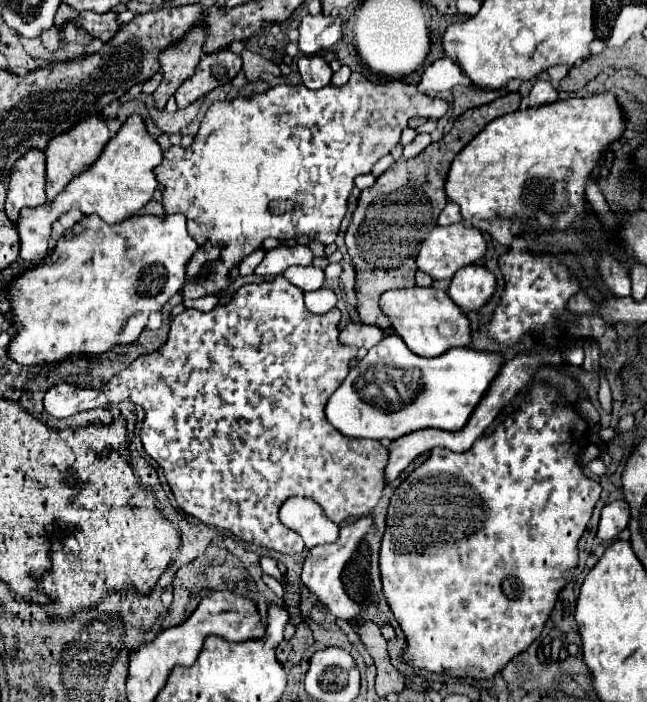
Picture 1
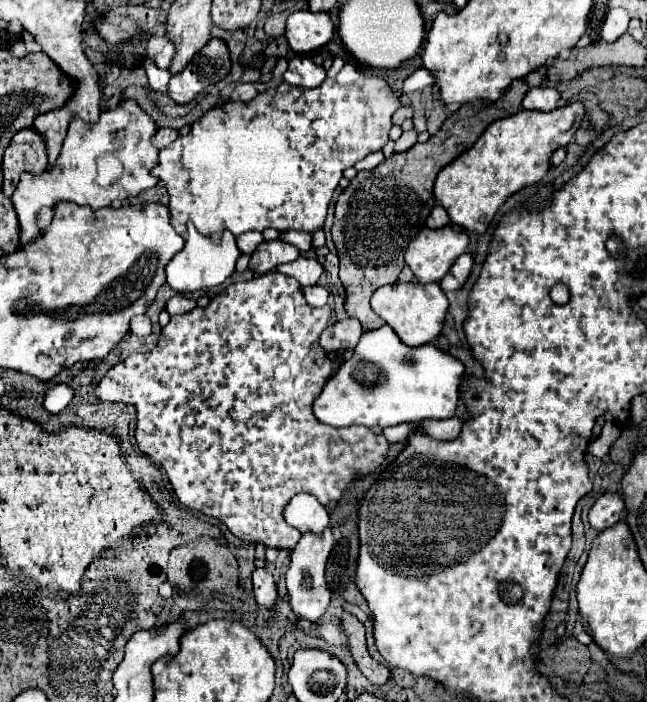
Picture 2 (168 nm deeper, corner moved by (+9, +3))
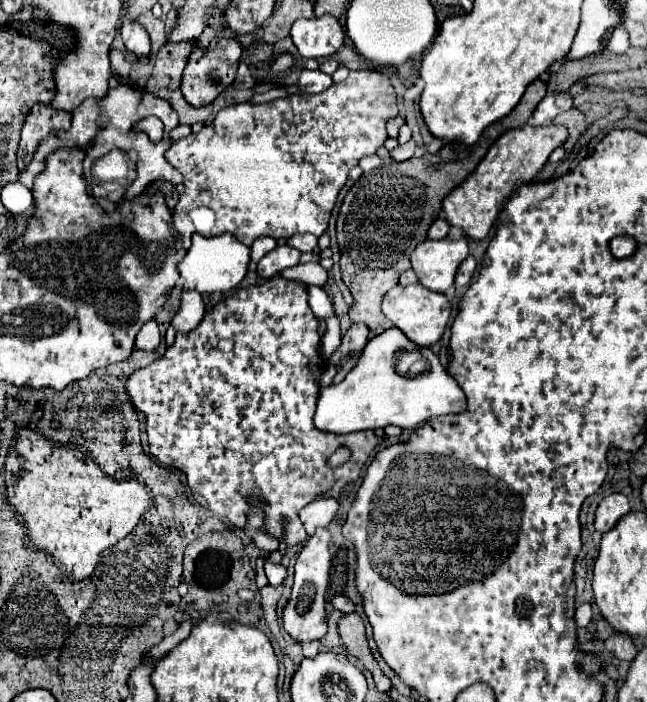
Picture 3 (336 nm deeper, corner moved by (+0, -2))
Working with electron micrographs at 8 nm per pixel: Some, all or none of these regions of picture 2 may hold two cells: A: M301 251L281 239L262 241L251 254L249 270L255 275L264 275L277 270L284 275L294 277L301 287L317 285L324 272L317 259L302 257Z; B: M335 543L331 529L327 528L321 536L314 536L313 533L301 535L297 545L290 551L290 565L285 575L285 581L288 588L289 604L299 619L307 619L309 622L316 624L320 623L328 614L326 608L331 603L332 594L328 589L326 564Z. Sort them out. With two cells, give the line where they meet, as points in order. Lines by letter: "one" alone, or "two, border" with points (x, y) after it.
A: two, border (300, 257), (281, 263), (276, 269)
B: one

